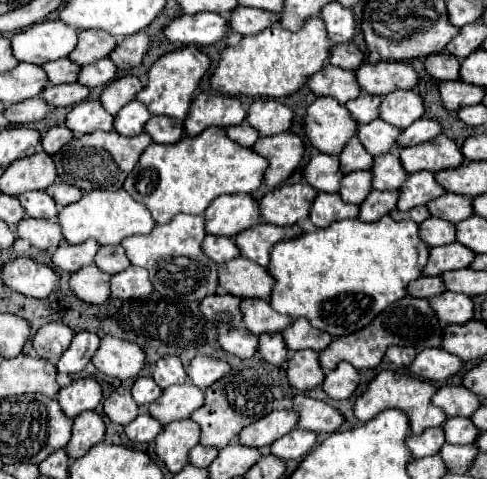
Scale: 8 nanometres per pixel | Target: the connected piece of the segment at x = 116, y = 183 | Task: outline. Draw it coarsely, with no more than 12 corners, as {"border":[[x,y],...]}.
{"border":[[148,133],[76,137],[54,157],[82,191],[122,189]]}

